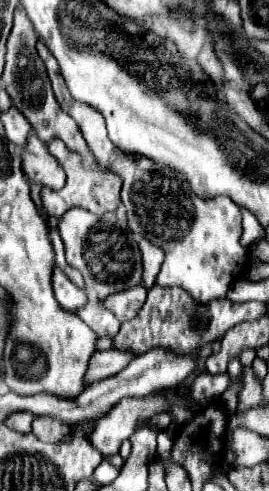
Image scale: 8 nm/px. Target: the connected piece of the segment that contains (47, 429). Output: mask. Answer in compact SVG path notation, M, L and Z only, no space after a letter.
M36 416L32 422L32 432L40 436L40 440L56 442L56 440L68 440L70 426L52 416Z

